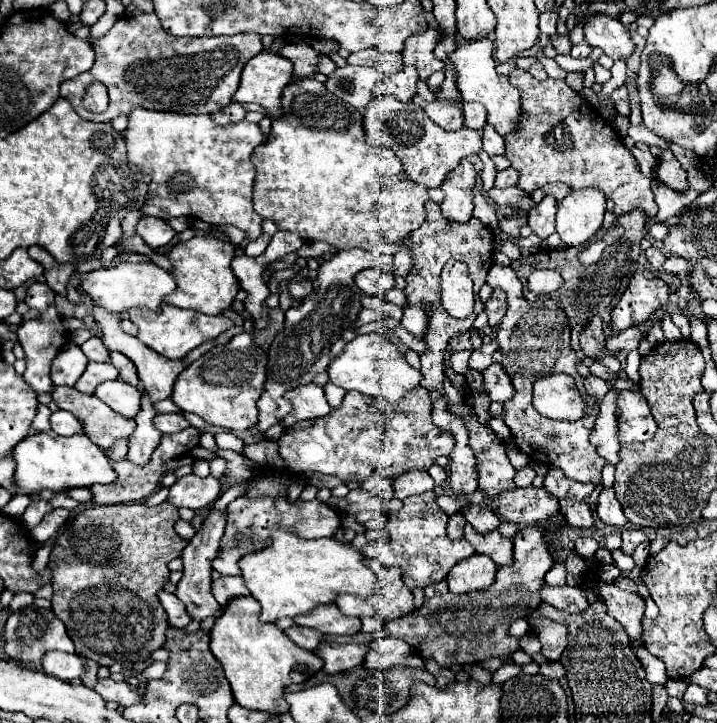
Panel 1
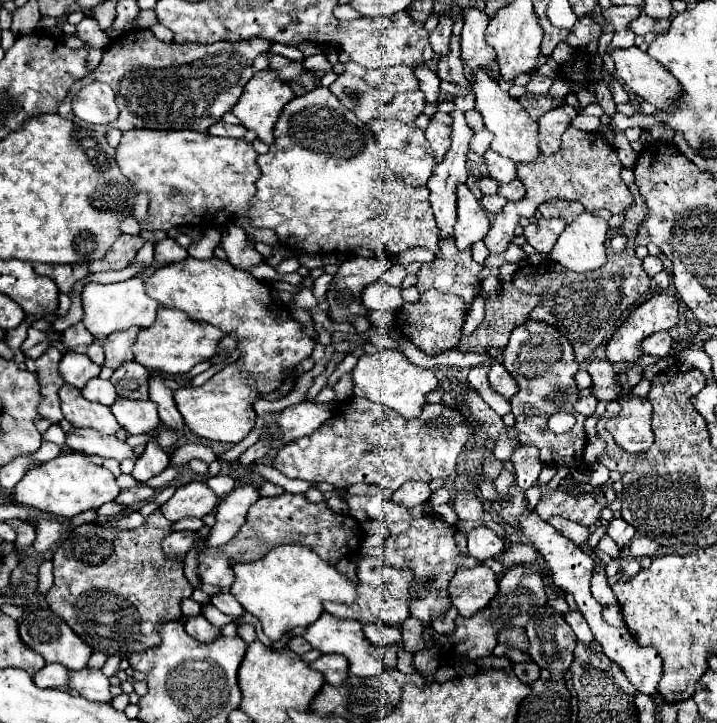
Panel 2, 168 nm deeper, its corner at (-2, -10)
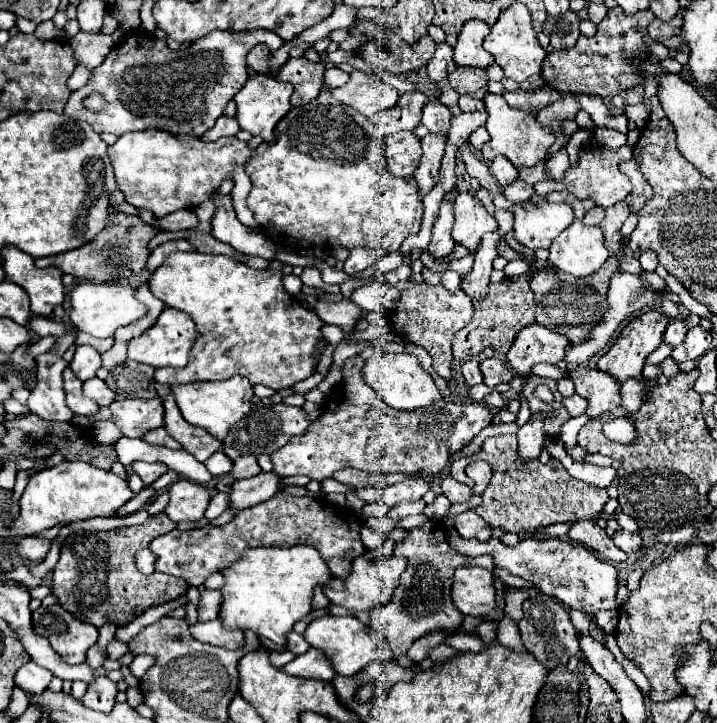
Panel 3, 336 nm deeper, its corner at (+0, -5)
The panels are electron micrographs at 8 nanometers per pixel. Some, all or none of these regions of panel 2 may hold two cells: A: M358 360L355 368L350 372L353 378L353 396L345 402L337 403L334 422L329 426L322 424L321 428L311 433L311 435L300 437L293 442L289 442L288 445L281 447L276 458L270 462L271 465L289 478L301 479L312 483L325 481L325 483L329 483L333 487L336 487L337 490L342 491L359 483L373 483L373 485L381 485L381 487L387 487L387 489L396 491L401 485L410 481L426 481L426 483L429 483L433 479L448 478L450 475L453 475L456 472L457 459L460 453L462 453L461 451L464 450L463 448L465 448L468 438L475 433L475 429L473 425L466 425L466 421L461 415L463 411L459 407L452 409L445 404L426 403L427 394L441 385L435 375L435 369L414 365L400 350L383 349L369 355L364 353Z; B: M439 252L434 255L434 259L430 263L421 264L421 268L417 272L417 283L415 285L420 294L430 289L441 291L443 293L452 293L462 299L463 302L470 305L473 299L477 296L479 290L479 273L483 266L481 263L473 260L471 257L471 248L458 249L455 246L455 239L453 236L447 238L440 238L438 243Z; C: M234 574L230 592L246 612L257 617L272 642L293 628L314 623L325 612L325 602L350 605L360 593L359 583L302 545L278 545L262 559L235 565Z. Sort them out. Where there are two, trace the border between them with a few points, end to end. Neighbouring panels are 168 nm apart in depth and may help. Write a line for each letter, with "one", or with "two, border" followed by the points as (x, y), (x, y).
A: two, border (353, 396), (368, 398), (374, 402), (389, 406), (404, 418), (416, 416), (426, 403)
B: one
C: one

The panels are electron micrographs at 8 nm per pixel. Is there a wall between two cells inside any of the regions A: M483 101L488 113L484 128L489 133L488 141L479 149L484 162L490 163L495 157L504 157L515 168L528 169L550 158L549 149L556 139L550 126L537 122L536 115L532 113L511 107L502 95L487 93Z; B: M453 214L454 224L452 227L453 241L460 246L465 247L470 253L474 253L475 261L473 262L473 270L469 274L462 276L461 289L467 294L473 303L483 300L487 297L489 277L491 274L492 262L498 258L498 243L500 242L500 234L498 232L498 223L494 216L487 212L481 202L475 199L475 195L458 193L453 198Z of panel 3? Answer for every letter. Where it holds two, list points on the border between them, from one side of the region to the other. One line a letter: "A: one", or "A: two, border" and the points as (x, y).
A: one
B: two, border (497, 231), (487, 232), (474, 253)

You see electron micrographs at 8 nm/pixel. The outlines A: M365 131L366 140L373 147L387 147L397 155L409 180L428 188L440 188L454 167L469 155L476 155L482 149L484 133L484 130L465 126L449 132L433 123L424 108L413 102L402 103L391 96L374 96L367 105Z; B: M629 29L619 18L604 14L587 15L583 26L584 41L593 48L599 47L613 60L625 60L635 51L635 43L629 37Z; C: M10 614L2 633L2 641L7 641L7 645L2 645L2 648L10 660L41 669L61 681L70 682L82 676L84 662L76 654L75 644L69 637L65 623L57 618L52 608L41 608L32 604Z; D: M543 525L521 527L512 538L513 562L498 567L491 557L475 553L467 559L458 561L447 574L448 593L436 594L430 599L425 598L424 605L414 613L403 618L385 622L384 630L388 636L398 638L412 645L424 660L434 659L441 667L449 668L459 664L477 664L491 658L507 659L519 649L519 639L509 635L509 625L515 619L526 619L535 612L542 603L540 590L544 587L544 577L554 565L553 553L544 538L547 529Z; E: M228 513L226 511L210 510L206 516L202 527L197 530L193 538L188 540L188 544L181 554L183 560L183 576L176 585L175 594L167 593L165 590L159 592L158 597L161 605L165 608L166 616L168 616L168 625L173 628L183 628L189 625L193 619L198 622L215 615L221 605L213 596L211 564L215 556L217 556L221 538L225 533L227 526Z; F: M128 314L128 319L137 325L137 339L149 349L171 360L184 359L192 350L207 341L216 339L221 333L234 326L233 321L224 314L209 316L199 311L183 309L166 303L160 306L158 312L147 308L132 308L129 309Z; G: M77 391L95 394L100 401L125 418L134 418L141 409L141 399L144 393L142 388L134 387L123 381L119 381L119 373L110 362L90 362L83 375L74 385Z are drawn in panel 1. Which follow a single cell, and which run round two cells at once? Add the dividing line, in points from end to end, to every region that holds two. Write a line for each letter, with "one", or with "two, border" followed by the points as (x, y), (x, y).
A: one
B: one
C: two, border (75, 654), (57, 649), (49, 650), (42, 657), (39, 668)
D: two, border (498, 567), (494, 581), (487, 588), (465, 593), (448, 592)
E: two, border (175, 594), (185, 607), (192, 619)
F: one
G: two, border (118, 378), (105, 380), (94, 390), (95, 393)

